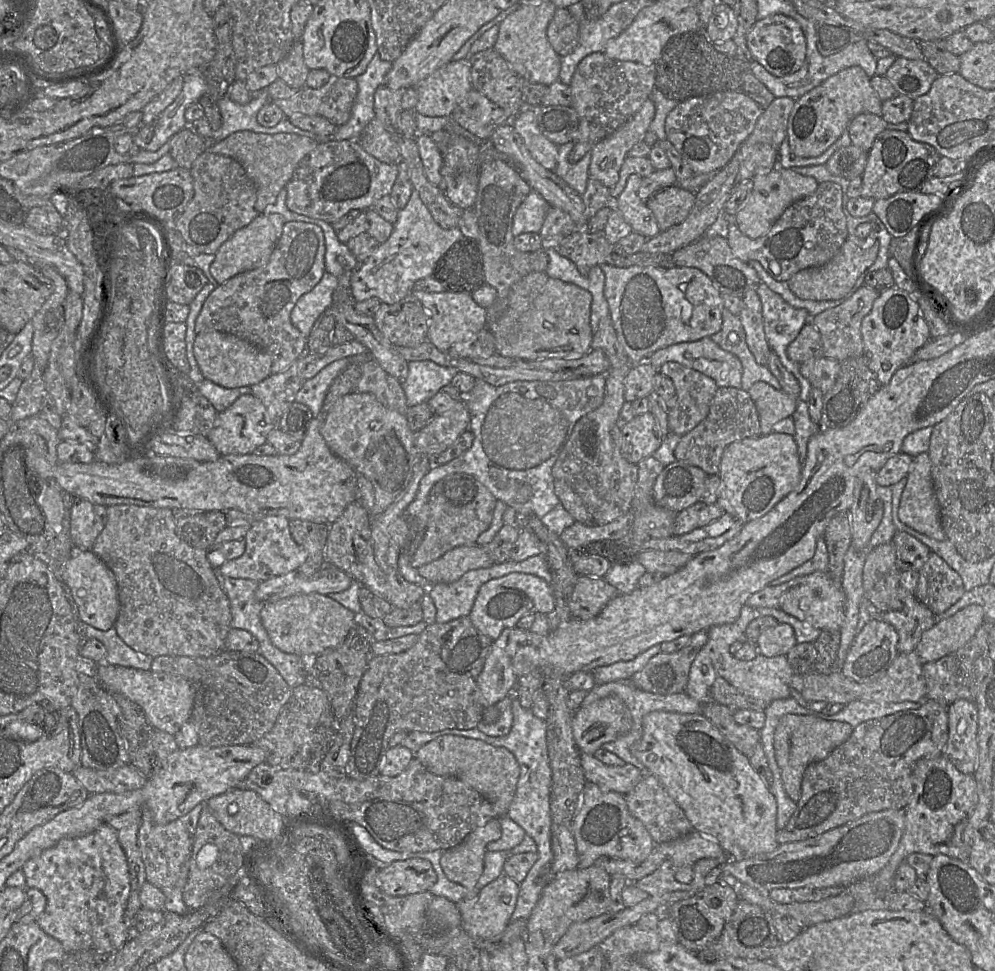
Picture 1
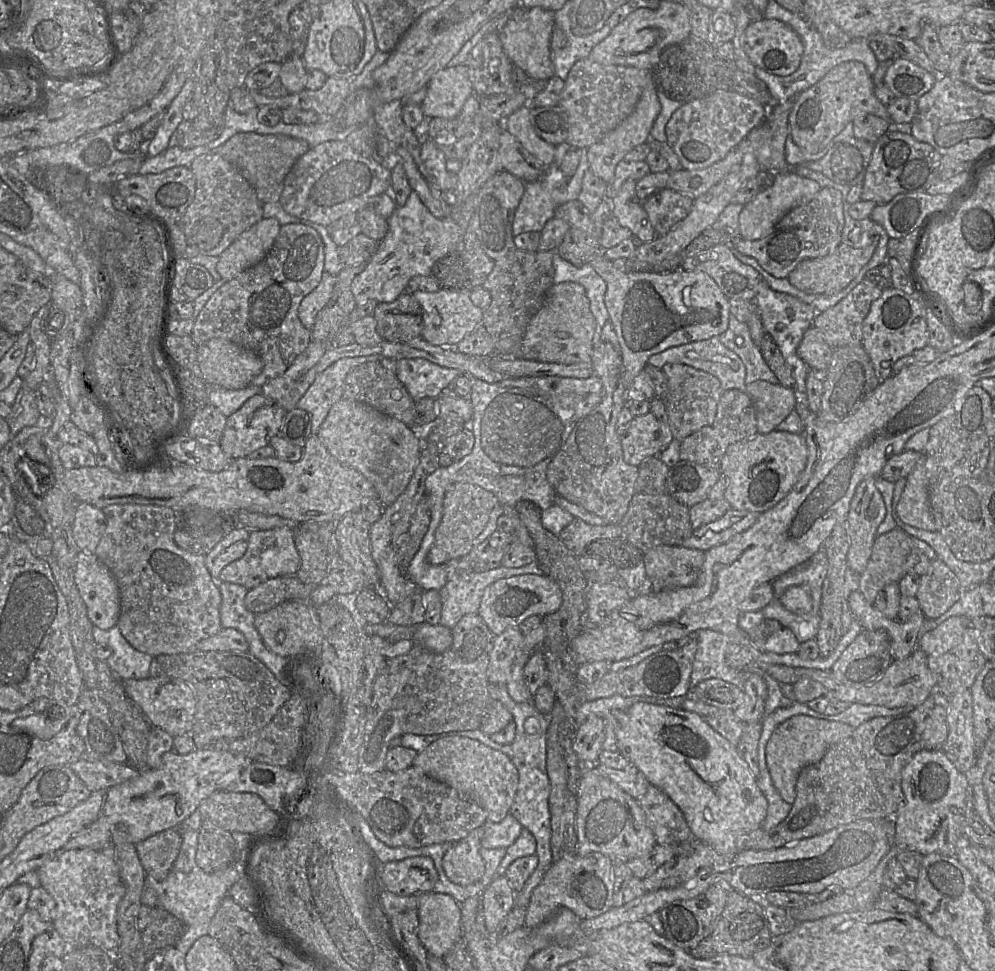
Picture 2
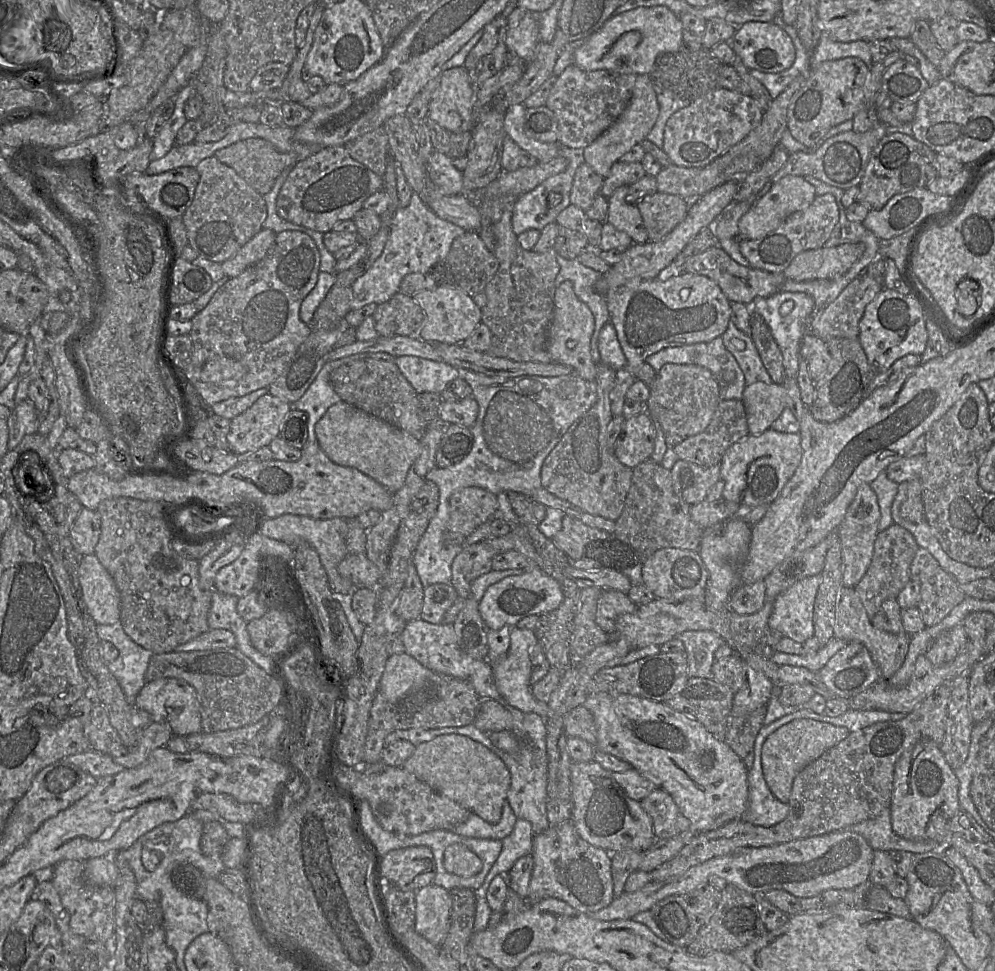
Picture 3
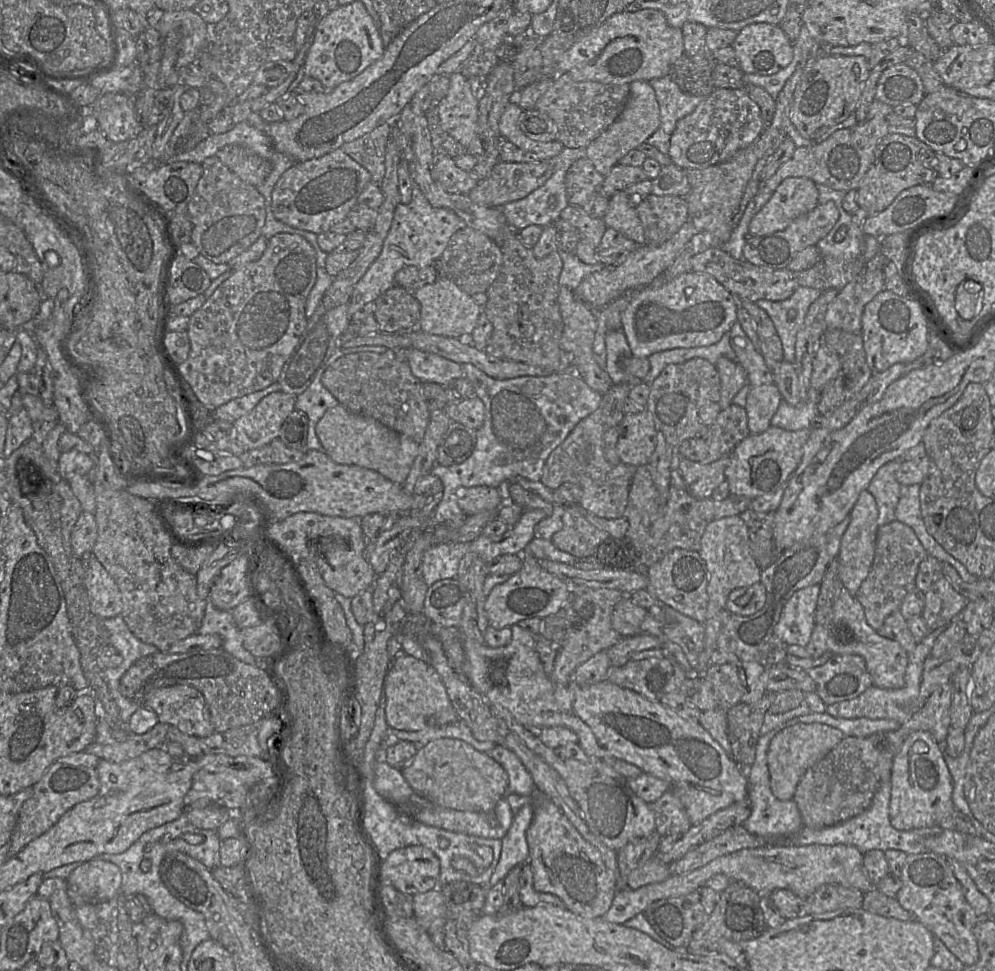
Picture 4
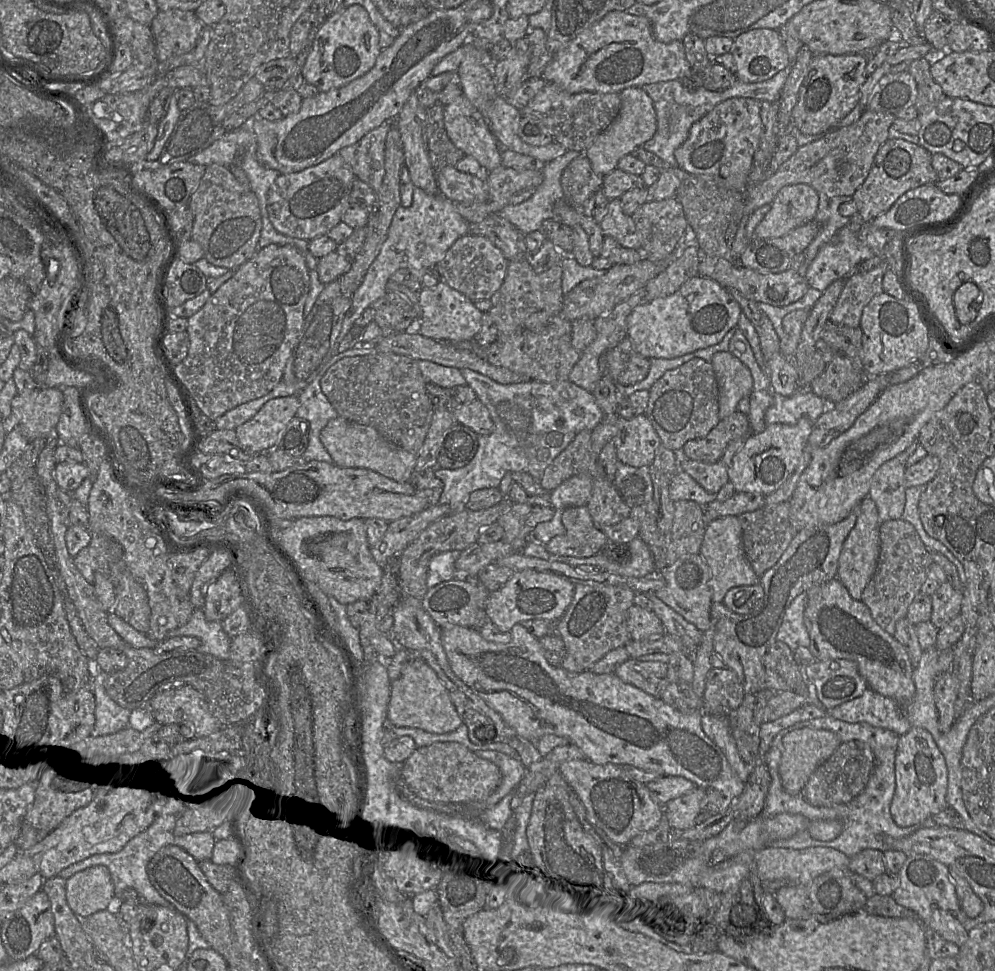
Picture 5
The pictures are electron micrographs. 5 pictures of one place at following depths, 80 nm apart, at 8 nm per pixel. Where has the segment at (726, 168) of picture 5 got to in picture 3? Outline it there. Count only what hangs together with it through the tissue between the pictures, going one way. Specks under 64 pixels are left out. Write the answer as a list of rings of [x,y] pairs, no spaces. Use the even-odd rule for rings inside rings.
[[[717,87],[672,114],[664,129],[663,150],[677,166],[704,167],[759,126],[763,113],[751,95]]]

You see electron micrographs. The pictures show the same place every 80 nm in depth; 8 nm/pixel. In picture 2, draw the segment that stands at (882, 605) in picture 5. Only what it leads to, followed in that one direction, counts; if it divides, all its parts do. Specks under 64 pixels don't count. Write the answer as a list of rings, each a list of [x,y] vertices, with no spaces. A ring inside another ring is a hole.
[[[899,527],[876,536],[858,588],[869,604],[873,605],[877,594],[886,585],[899,583],[906,574],[904,564],[910,550],[910,536]]]

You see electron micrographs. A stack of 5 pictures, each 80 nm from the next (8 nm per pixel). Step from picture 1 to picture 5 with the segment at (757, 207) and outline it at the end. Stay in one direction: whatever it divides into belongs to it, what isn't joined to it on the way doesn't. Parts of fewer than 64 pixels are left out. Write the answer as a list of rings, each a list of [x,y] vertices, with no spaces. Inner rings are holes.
[[[807,184],[784,186],[776,195],[771,209],[757,225],[755,237],[782,237],[810,221],[818,211],[819,194]]]

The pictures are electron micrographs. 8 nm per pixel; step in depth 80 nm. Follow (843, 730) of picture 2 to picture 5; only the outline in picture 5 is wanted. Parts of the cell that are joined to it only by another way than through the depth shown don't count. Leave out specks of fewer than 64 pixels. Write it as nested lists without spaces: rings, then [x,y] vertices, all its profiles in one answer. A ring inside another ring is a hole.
[[[804,727],[788,732],[782,740],[779,764],[783,789],[793,796],[800,794],[813,772],[835,752],[840,744],[838,736],[830,730]]]

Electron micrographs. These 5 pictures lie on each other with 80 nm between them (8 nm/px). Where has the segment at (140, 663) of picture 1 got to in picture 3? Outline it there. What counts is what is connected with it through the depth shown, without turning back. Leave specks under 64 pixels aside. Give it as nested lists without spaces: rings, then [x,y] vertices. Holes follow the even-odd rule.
[[[120,621],[112,625],[97,624],[102,641],[111,642],[119,651],[118,657],[108,664],[119,682],[128,703],[136,707],[136,698],[146,682],[146,671],[154,653],[135,643],[124,631]]]

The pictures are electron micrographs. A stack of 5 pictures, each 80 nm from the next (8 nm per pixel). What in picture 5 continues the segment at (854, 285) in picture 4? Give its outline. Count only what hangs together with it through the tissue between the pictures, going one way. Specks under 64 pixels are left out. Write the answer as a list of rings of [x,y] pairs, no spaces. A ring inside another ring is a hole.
[[[882,262],[866,273],[853,272],[845,279],[845,286],[830,314],[830,321],[837,325],[860,327],[864,307],[883,291],[883,277],[889,264]]]

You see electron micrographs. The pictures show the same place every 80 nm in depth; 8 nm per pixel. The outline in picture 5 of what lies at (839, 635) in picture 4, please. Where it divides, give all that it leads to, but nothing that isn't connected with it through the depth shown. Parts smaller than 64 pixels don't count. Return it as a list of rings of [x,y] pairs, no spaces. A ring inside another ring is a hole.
[[[832,578],[807,590],[804,623],[810,636],[809,651],[816,660],[854,661],[860,675],[873,691],[893,699],[901,707],[915,696],[914,667],[905,647],[884,631],[872,618],[869,608],[855,600],[838,578]]]

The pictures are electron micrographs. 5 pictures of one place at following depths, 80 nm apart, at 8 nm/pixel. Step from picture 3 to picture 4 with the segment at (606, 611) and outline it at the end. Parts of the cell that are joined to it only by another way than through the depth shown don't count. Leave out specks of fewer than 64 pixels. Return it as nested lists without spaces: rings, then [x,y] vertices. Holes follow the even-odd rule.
[[[624,594],[614,607],[611,619],[612,627],[623,637],[637,635],[641,633],[640,625],[648,612],[646,608],[633,602],[629,594]]]

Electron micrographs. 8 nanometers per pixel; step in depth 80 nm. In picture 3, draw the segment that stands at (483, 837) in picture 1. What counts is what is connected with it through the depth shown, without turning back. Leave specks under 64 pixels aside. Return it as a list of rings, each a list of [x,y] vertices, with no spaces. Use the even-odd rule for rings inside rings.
[[[454,843],[445,849],[443,864],[448,873],[462,878],[473,877],[483,868],[480,858],[460,843]]]

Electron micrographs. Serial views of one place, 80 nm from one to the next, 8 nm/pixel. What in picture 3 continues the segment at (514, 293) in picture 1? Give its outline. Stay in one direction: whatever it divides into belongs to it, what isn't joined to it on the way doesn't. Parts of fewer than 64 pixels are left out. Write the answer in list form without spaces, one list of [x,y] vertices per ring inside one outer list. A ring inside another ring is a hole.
[[[569,280],[556,287],[554,295],[554,314],[547,332],[547,350],[552,362],[568,365],[581,378],[595,381],[597,363],[591,355],[591,338],[595,329],[595,318],[586,303],[574,292],[573,283]]]

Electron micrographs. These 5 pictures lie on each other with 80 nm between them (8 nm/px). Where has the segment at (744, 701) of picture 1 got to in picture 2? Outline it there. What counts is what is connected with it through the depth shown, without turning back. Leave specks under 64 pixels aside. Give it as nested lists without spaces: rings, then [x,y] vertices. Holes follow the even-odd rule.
[[[712,678],[690,686],[686,698],[734,711],[743,703],[744,692],[730,682]]]

